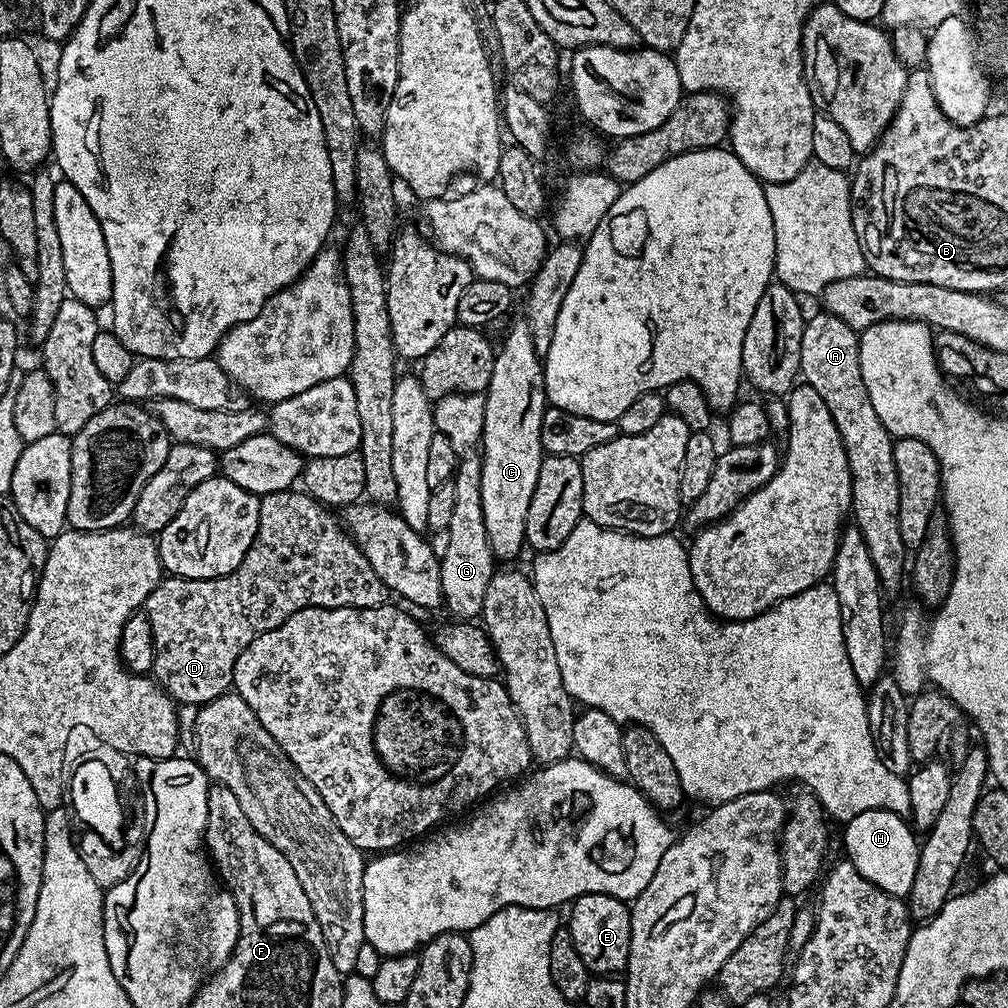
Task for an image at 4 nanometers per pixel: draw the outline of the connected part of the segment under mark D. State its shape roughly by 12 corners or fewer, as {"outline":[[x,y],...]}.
{"outline":[[303,490],[260,497],[246,558],[144,599],[177,705],[232,688],[238,654],[303,608],[390,593]]}

